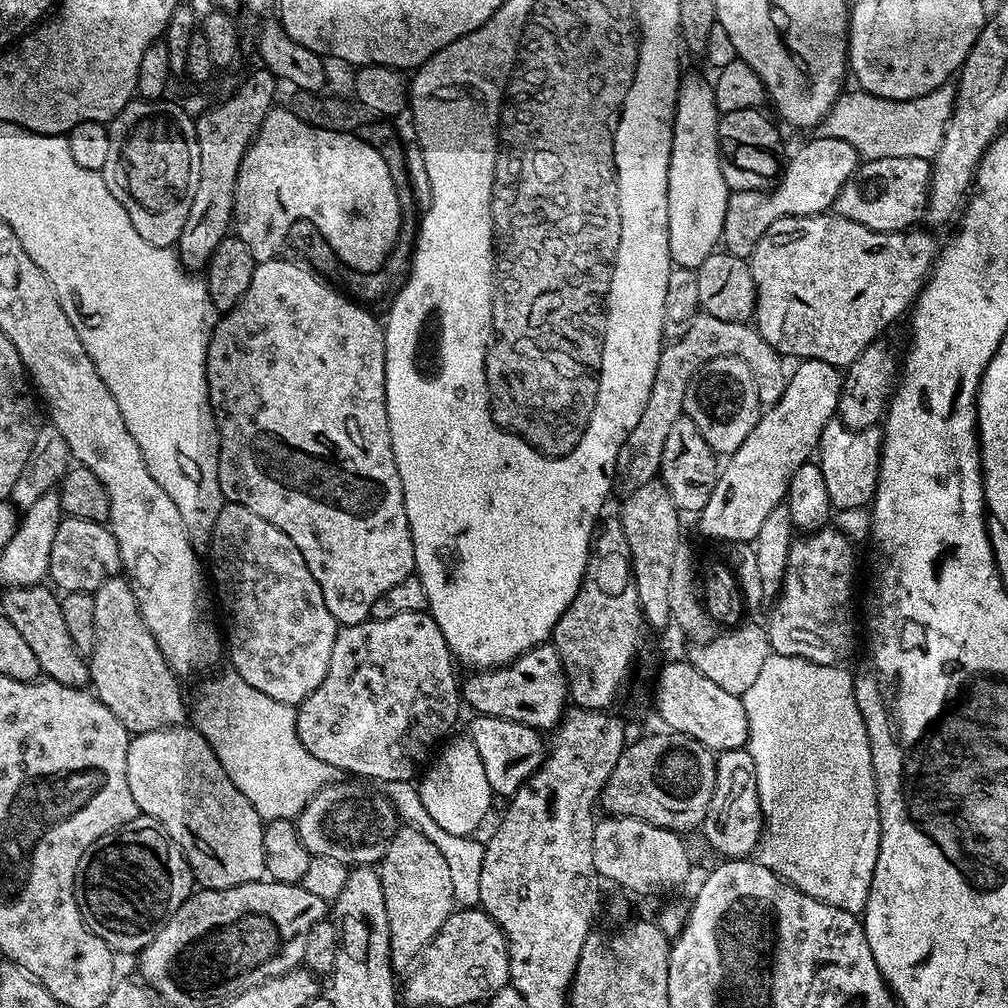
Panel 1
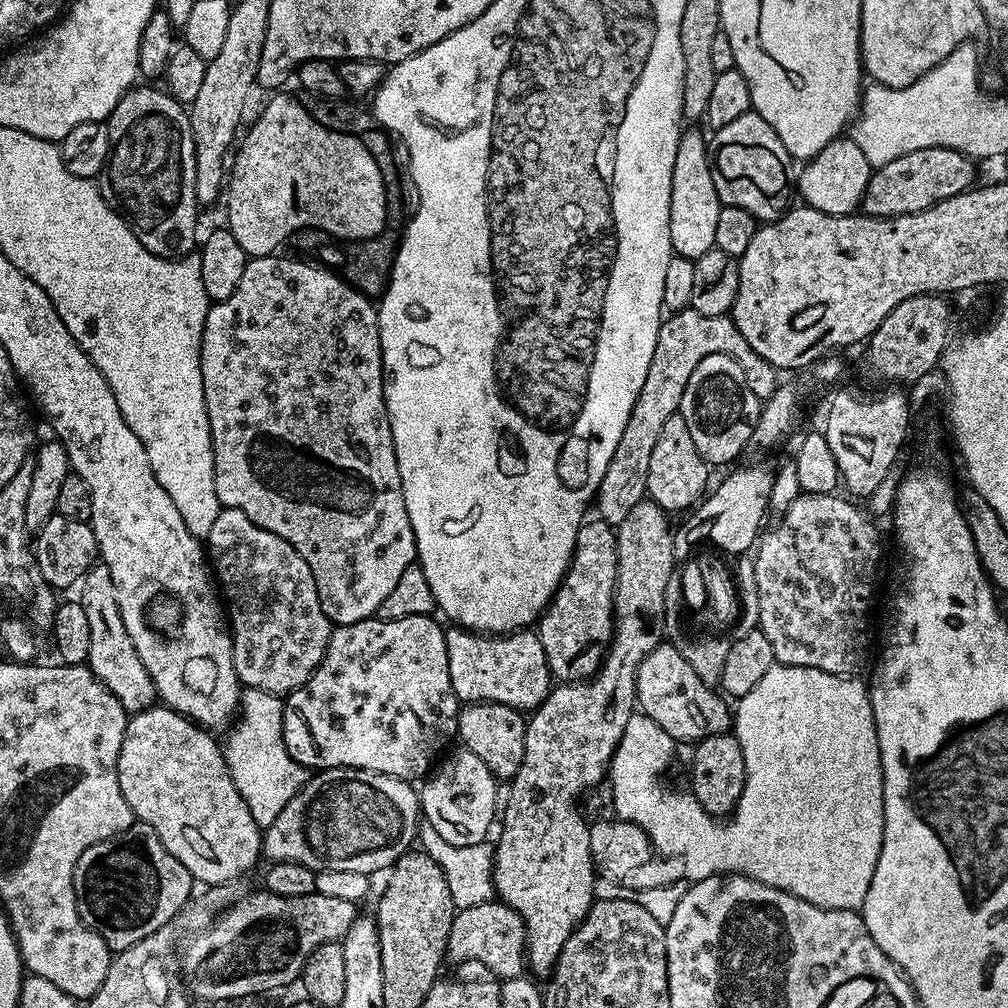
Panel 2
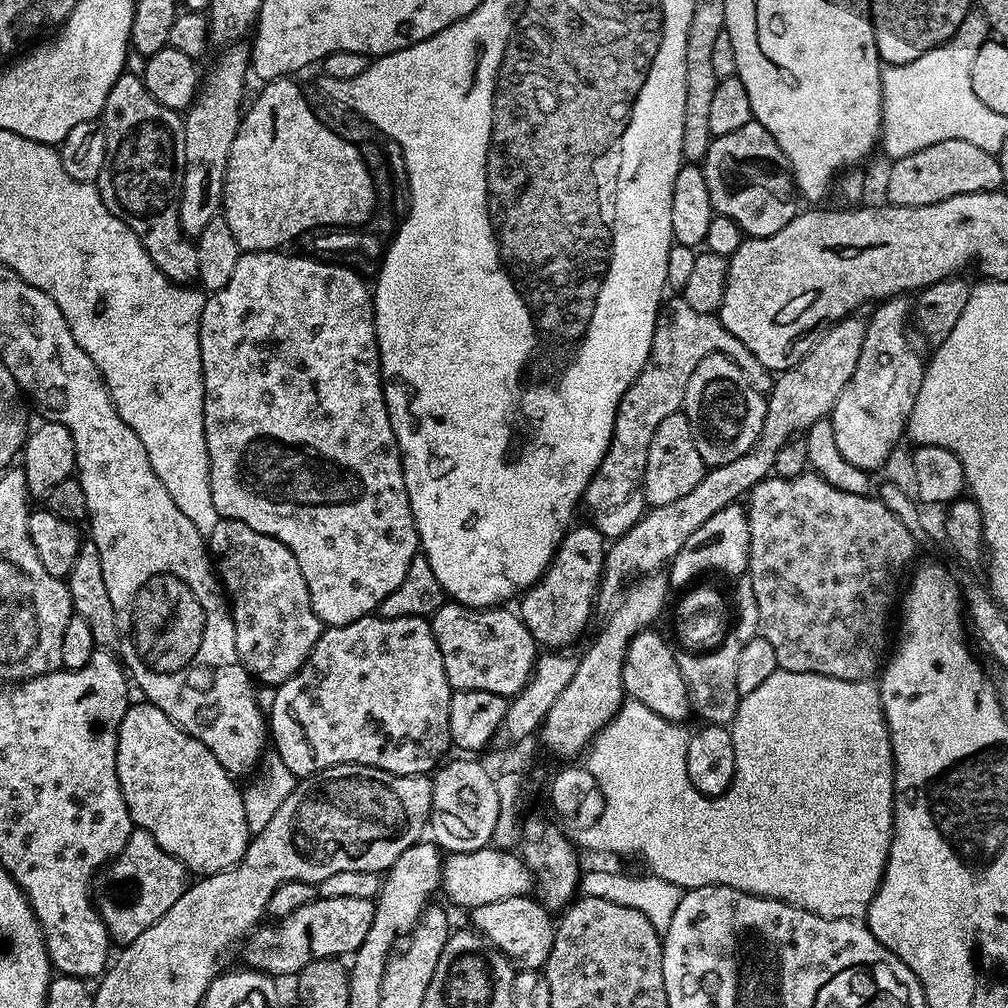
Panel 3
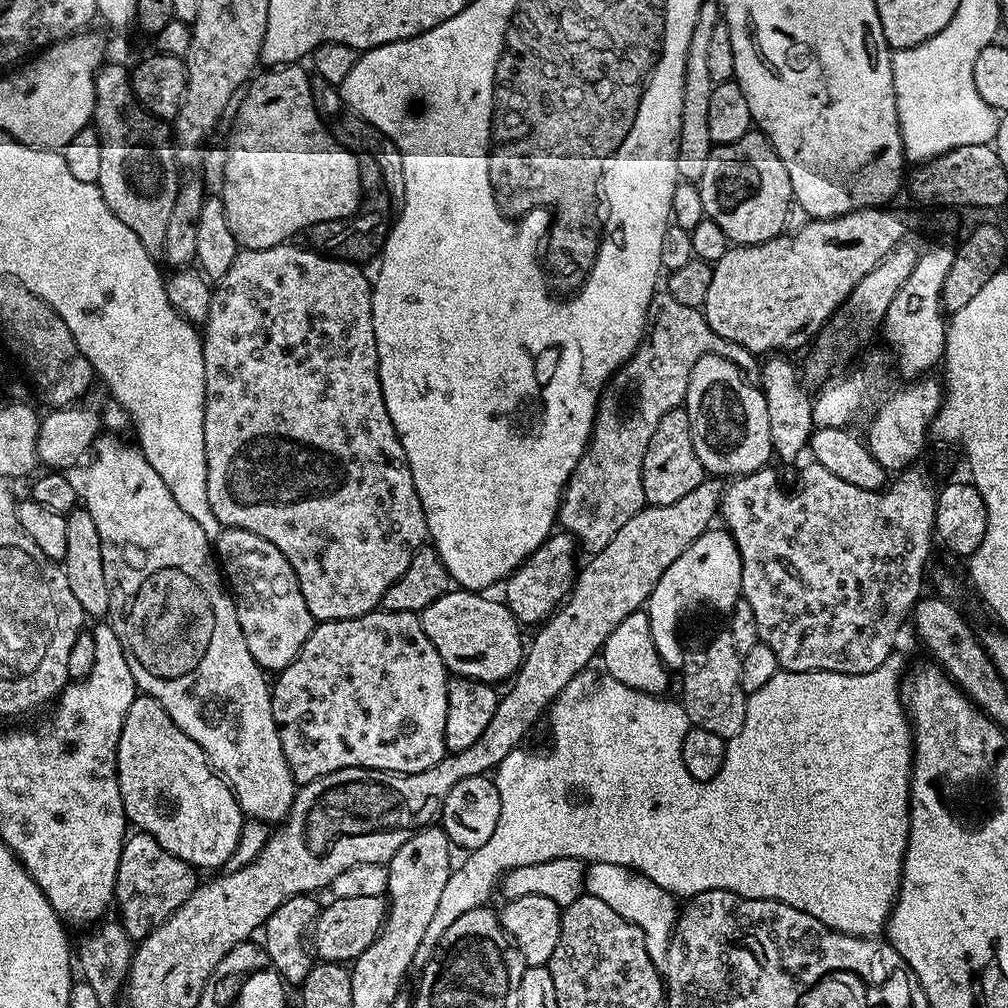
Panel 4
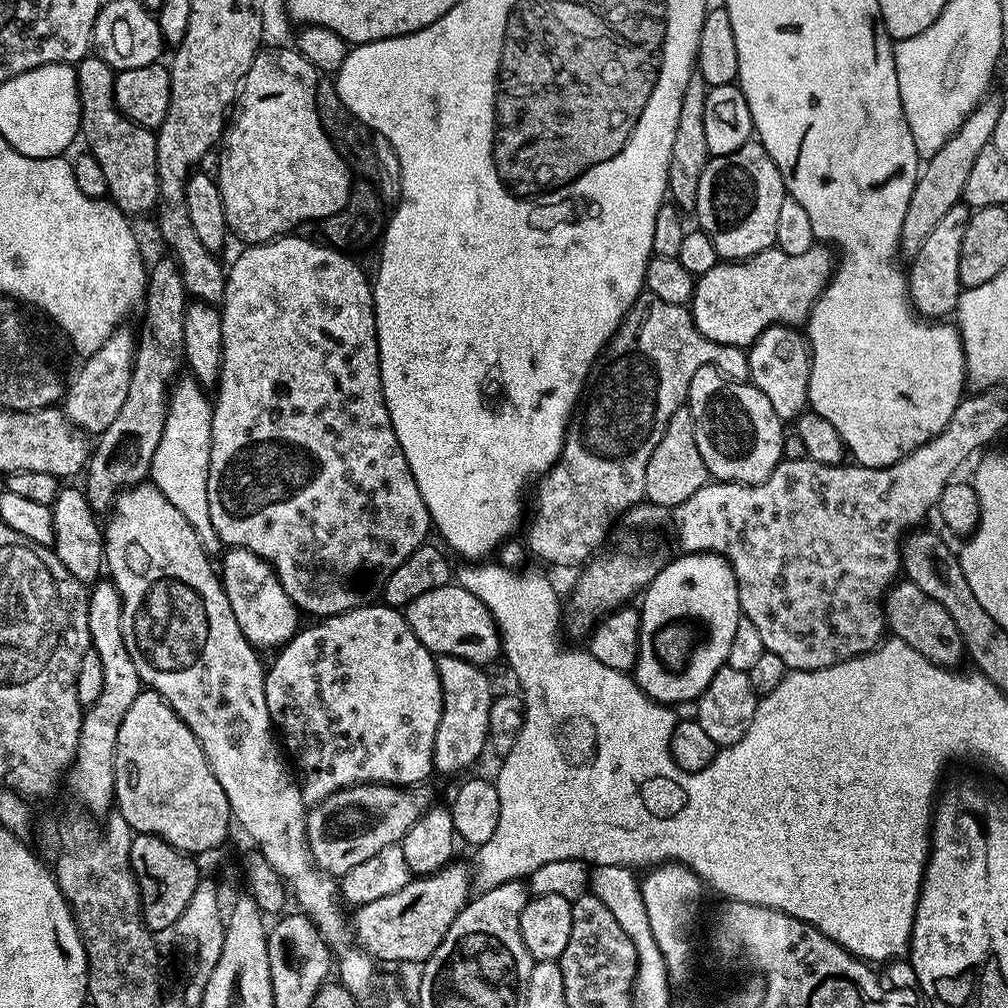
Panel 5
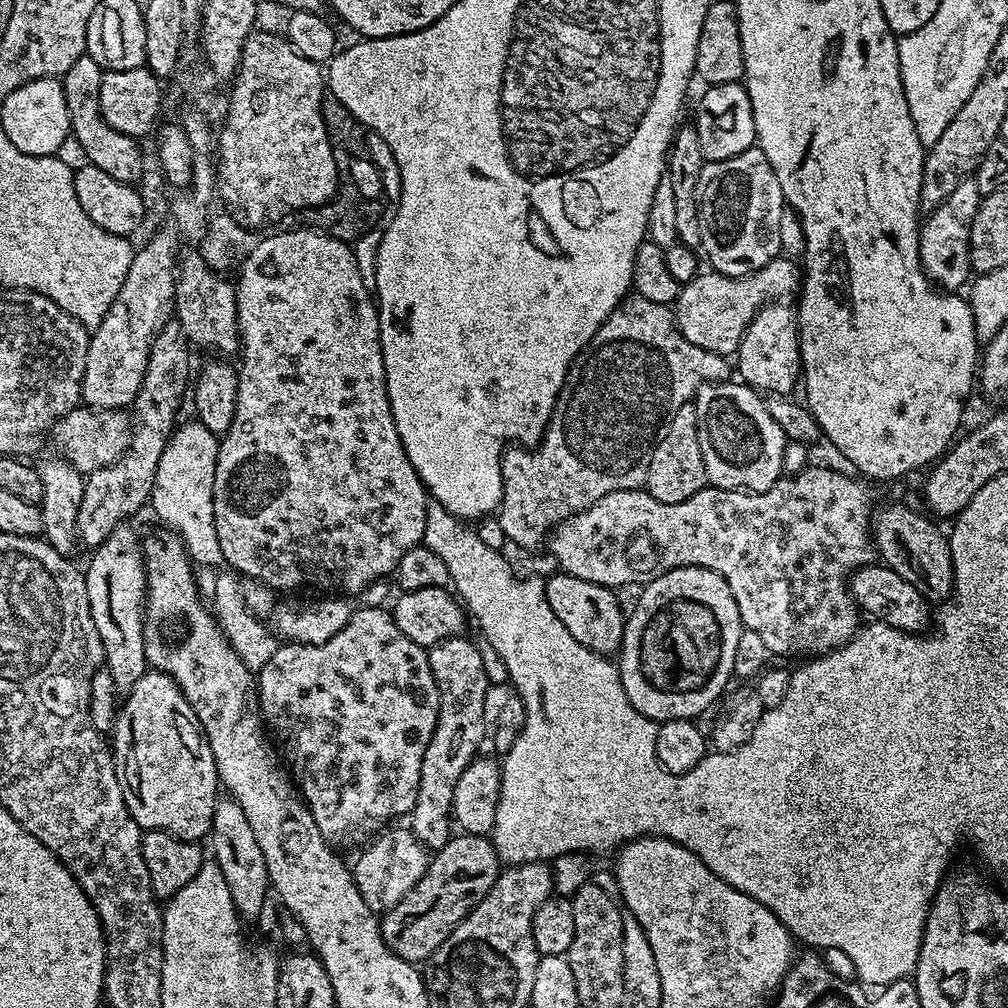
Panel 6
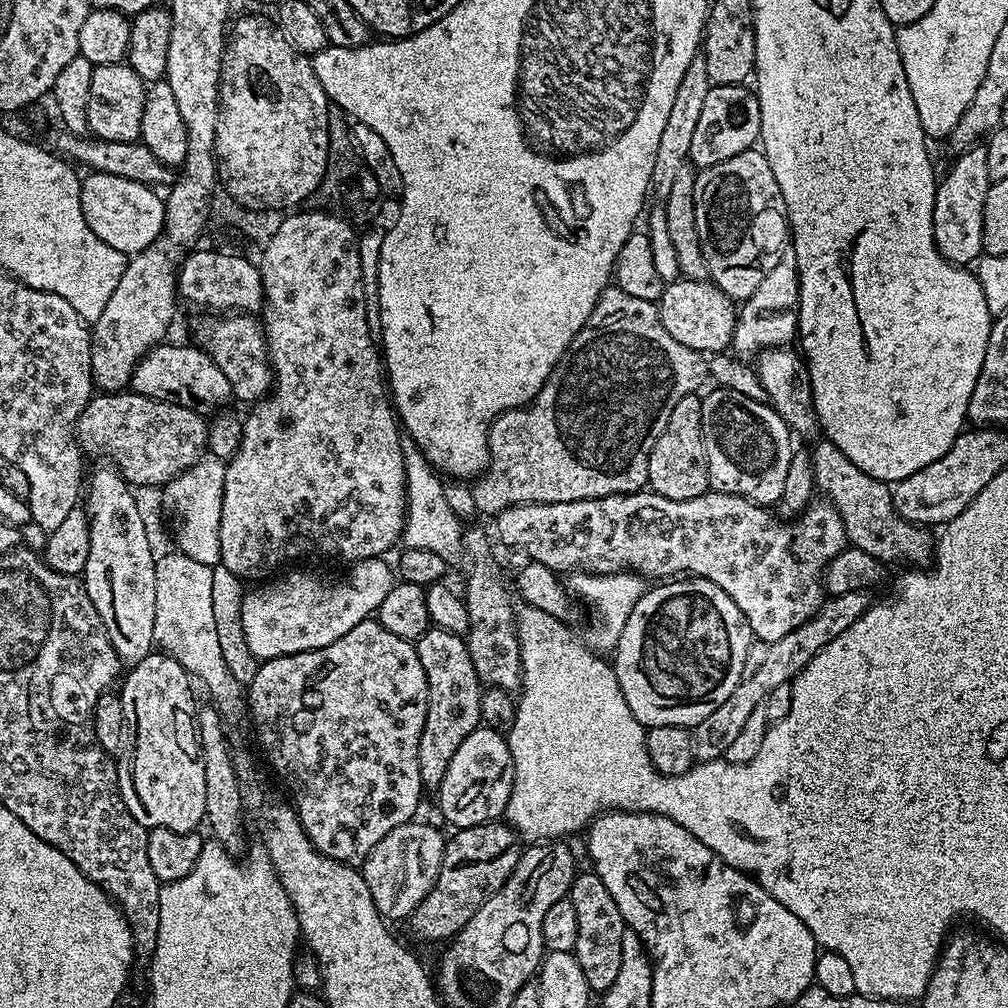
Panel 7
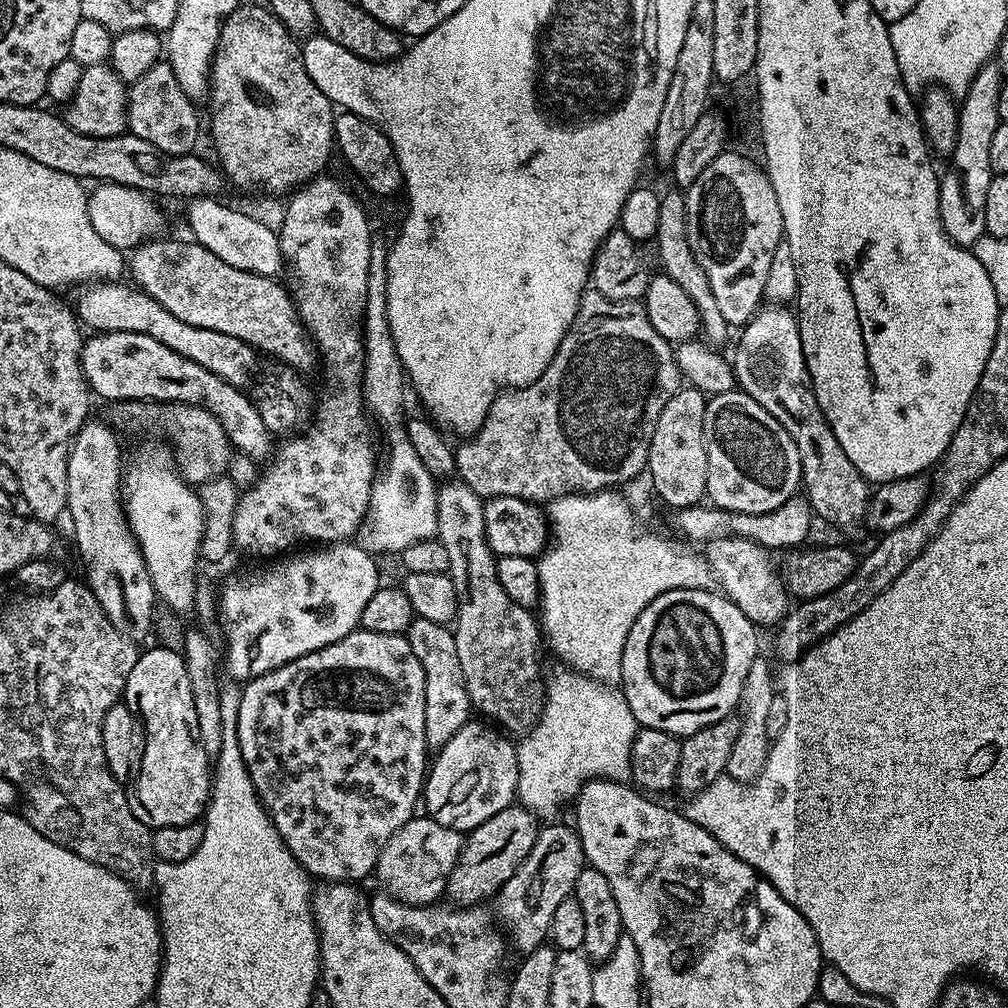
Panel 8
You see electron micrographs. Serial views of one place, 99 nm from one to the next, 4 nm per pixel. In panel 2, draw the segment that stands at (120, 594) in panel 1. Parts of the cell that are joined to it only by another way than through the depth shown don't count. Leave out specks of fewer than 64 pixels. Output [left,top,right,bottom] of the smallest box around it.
[78,562,158,714]

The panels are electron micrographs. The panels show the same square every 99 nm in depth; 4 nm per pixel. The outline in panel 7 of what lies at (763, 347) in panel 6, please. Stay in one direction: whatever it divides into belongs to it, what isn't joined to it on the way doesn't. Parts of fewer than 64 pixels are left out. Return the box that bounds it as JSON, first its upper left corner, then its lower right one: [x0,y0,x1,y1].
[731,247,799,358]

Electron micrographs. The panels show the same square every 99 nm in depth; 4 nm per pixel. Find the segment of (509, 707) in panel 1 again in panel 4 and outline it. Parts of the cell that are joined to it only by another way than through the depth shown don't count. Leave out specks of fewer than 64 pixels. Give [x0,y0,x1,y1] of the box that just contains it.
[418,590,526,685]

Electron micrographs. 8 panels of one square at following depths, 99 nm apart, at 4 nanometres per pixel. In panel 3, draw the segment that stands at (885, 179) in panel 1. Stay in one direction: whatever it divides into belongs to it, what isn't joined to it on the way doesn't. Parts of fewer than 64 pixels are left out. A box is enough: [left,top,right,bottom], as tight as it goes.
[884,140,1005,206]

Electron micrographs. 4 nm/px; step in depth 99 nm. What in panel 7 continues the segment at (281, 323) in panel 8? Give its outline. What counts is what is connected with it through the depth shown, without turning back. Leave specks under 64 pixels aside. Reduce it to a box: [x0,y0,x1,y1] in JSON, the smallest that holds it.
[177,249,264,314]

